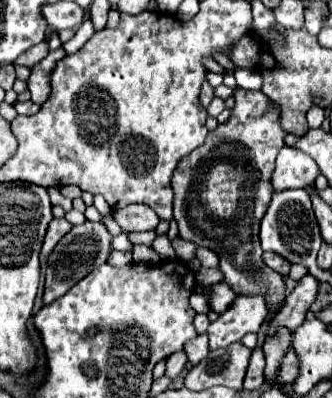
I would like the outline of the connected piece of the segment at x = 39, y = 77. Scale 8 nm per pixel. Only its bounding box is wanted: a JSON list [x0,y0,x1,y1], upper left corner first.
[29,48,65,104]

